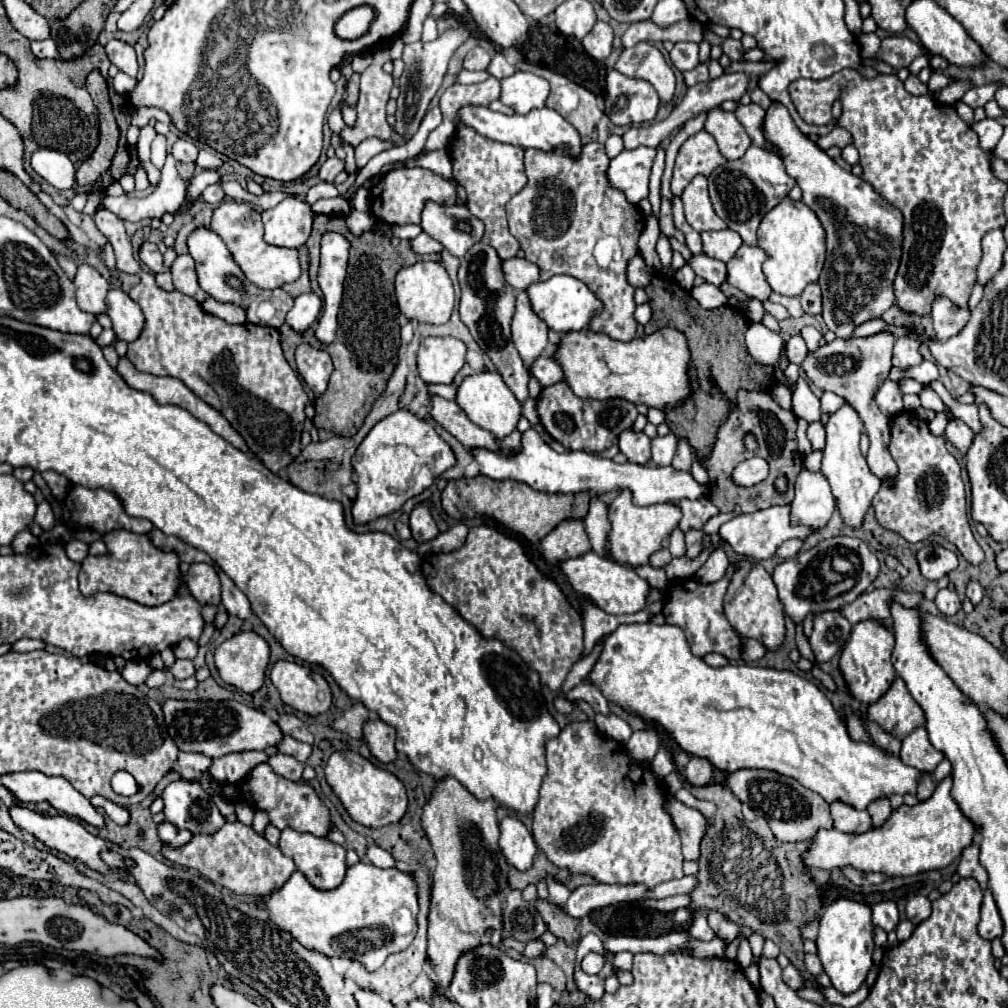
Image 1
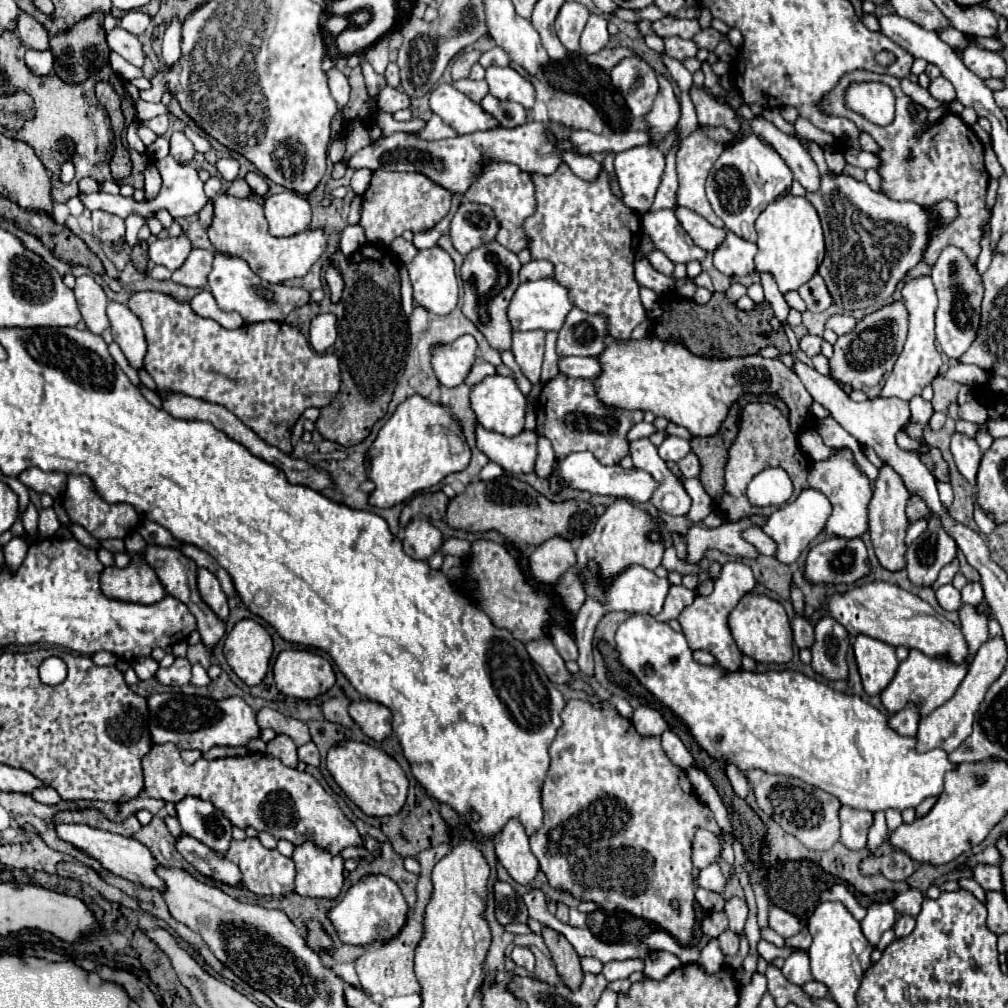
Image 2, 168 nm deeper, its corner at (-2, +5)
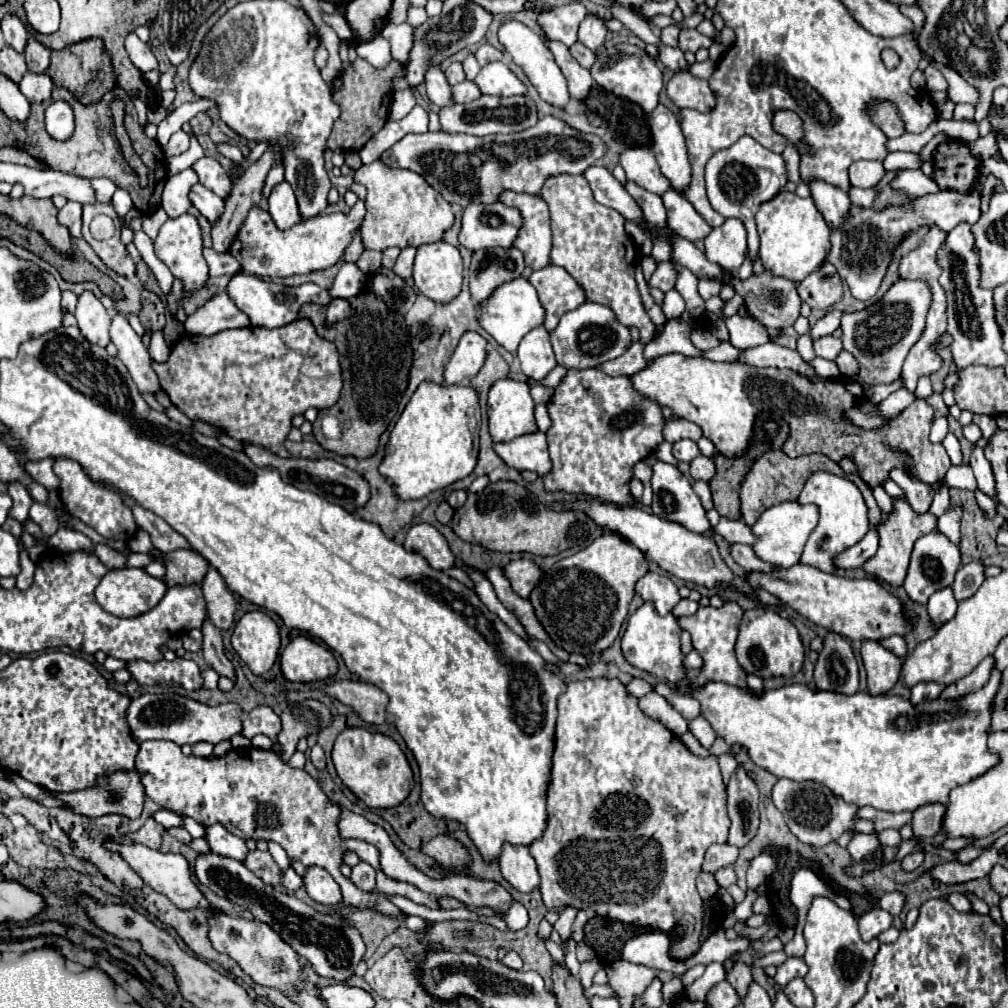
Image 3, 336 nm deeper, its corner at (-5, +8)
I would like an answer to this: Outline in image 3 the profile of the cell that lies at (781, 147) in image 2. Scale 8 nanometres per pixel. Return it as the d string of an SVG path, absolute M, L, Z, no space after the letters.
M810 180L810 190L812 190L812 198L816 202L816 208L820 210L820 214L828 222L828 226L840 226L840 222L844 218L844 210L848 210L848 206L852 206L848 194L842 188L828 184L824 180Z

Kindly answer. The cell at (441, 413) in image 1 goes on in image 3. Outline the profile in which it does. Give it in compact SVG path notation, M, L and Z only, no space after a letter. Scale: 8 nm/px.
M542 432L524 434L510 442L494 442L494 452L504 460L506 466L516 468L518 472L532 470L544 476L552 468L546 436Z

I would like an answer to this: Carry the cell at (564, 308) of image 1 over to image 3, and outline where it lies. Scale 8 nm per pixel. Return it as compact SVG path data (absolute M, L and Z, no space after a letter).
M522 276L512 280L512 282L506 282L504 286L500 286L500 290L496 290L496 294L492 294L492 298L488 298L488 302L484 302L480 306L480 324L482 324L482 328L500 346L504 346L510 354L516 354L516 348L518 348L520 340L532 328L544 324L544 316L546 316L546 310L544 310L540 298L538 298L536 288Z

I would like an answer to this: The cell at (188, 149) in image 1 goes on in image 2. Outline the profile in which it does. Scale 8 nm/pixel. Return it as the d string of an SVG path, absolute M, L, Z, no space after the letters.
M175 131L173 135L171 135L171 139L169 139L169 155L175 159L175 161L181 161L181 163L185 163L185 161L189 161L189 159L193 159L193 155L195 155L195 149L193 149L193 143L185 137L185 133L181 133L181 131Z

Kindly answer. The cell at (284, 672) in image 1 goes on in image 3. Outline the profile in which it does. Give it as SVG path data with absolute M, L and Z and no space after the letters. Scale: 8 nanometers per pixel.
M296 636L284 648L280 668L288 682L308 684L332 678L338 672L338 662L326 646L316 644L306 636Z

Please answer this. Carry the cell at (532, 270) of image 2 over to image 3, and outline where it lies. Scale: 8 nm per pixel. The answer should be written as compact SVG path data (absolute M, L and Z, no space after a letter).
M548 264L540 270L534 270L528 280L538 290L538 298L546 310L544 328L548 332L558 326L562 314L584 302L584 290L580 290L580 286L562 266Z

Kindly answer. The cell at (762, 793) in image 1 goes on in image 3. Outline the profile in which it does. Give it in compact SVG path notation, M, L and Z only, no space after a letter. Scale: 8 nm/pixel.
M780 778L772 788L772 802L784 814L784 820L786 820L788 828L792 830L792 834L800 842L810 844L812 848L822 848L822 846L838 840L846 830L874 832L872 822L854 820L854 814L858 810L854 804L844 802L840 796L832 794L832 790L828 790L826 786L822 786L818 782L794 782L788 778Z

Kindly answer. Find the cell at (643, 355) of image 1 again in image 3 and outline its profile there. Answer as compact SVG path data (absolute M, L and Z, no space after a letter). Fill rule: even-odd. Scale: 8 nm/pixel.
M664 354L648 360L648 366L630 376L634 390L668 406L676 416L694 422L702 434L714 442L722 454L740 454L746 450L752 438L752 426L758 412L772 412L776 418L784 418L790 424L790 436L782 450L796 458L802 454L820 452L838 462L844 454L852 454L860 466L860 476L868 486L878 486L888 478L890 468L906 468L904 456L912 458L912 478L926 484L934 484L944 478L952 466L946 448L934 446L928 440L934 410L924 400L914 400L902 414L888 426L888 430L864 430L842 418L842 412L856 404L856 398L846 392L844 380L830 378L812 382L792 370L780 368L756 368L742 362L712 362L706 358L688 358L684 354ZM894 450L902 454L894 454Z

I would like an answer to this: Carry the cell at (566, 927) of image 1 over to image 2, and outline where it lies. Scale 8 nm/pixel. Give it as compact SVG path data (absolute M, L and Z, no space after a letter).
M543 929L543 941L547 945L547 949L551 951L551 959L555 963L557 975L561 977L561 981L569 987L569 989L579 989L581 981L583 981L583 971L579 965L579 955L575 953L573 945L569 945L569 941L565 937L561 937L559 933L555 933L553 929Z

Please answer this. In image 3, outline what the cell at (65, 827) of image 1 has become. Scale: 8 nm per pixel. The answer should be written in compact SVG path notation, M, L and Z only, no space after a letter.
M106 840L102 846L108 852L120 854L148 886L152 886L156 892L168 896L178 908L188 910L188 908L196 908L200 904L202 894L200 894L200 890L196 888L196 884L190 878L190 866L188 866L184 856L180 856L180 854L164 854L164 852L152 850L152 848L144 846L144 844L124 844L124 842L116 842L116 840Z

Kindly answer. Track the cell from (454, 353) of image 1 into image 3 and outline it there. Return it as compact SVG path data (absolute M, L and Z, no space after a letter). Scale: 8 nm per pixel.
M466 332L446 364L444 370L446 384L464 384L464 380L476 376L484 364L484 358L486 340L478 332Z

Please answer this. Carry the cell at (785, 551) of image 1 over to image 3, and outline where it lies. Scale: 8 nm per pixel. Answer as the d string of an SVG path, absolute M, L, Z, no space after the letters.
M720 518L718 526L716 526L716 532L722 534L732 544L754 544L756 542L756 534L742 520Z

